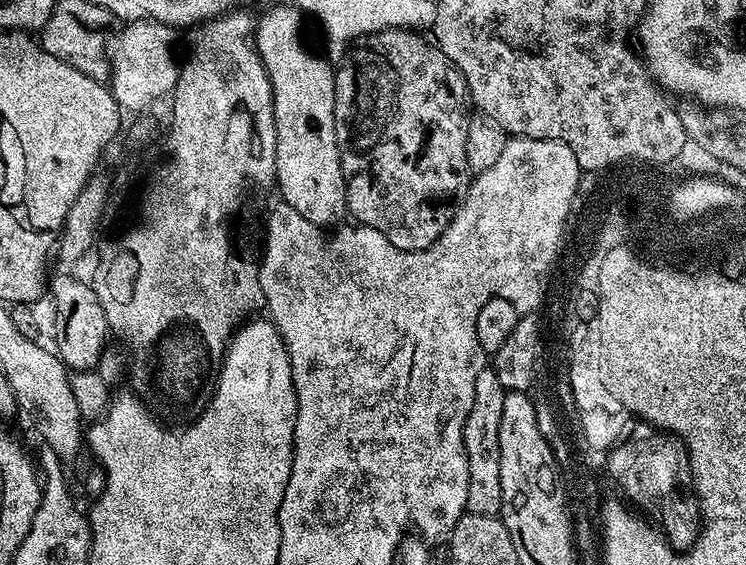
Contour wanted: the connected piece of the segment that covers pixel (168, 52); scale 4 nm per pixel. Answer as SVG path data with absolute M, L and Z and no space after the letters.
M152 20L129 21L121 28L123 29L113 31L105 39L109 67L108 85L121 109L138 112L162 97L165 99L175 88L180 73L178 60L174 58L178 32L175 28L164 23L154 23Z

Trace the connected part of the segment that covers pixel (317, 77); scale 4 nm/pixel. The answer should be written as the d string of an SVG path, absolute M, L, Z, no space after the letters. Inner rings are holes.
M284 2L277 8L272 8L263 17L262 15L256 22L256 52L260 56L260 60L264 63L264 69L268 71L270 78L270 86L272 87L272 97L274 98L274 122L276 123L276 183L275 187L280 188L279 199L283 203L294 206L294 210L298 210L298 214L302 214L302 218L306 218L310 222L321 226L332 226L337 223L336 219L346 212L346 197L344 194L344 175L342 174L342 166L340 165L340 147L336 145L336 119L334 118L334 98L336 94L336 74L333 65L328 65L329 61L323 55L315 56L310 49L304 45L304 40L300 37L300 19L302 13L299 8L292 7L291 3Z

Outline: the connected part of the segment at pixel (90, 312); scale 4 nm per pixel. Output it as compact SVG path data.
M56 276L50 280L52 308L56 311L56 344L58 353L65 368L75 371L86 371L97 367L100 355L104 352L104 343L108 340L110 329L108 319L98 302L98 294L92 289L87 279L79 280L76 276Z

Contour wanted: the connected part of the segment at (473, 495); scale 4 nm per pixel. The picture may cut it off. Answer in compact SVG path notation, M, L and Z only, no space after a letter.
M485 366L482 374L478 374L478 382L474 382L474 406L470 406L470 414L464 427L464 449L468 463L467 511L487 516L493 516L493 508L496 508L500 498L498 422L502 422L505 391L506 389L498 382L495 367Z

